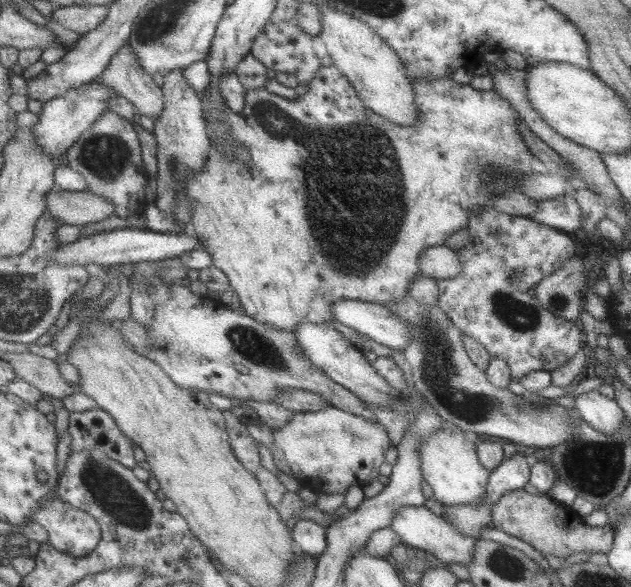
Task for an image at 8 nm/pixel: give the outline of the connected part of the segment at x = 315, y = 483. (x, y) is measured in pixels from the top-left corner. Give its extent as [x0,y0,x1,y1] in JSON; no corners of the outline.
[271,405,391,494]

